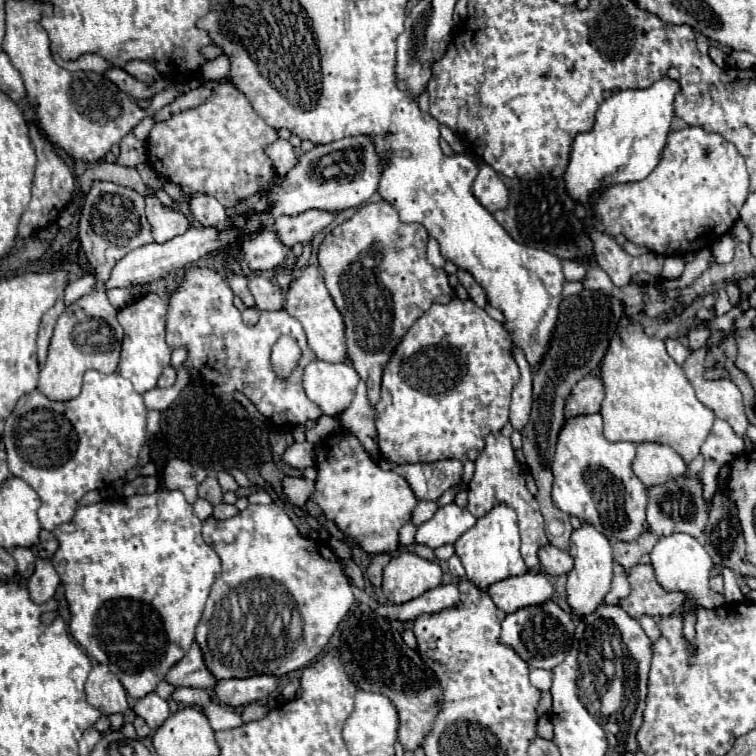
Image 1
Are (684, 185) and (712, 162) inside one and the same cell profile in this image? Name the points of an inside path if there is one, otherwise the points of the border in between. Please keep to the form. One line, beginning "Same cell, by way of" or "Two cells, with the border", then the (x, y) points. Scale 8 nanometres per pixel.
Same cell, by way of (698, 174)

